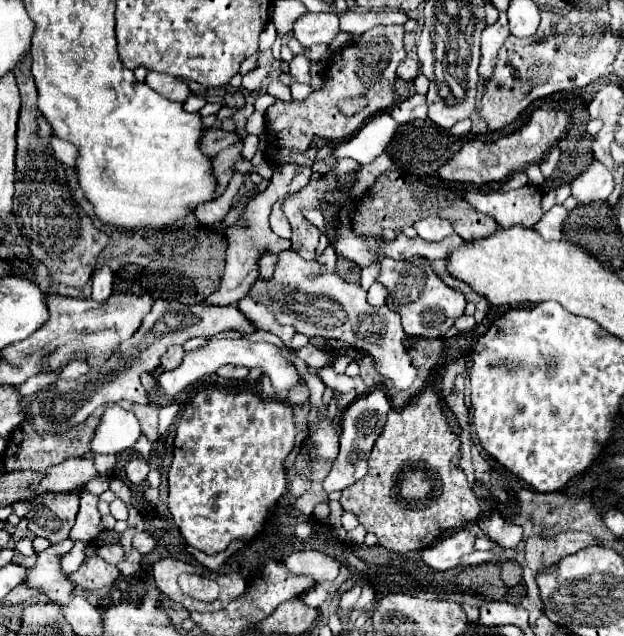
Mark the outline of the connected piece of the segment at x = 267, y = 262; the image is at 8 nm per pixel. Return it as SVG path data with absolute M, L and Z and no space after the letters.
M264 254L264 258L260 258L260 262L258 262L258 270L260 270L260 276L258 276L258 278L260 278L260 280L272 278L274 266L276 266L276 256Z

